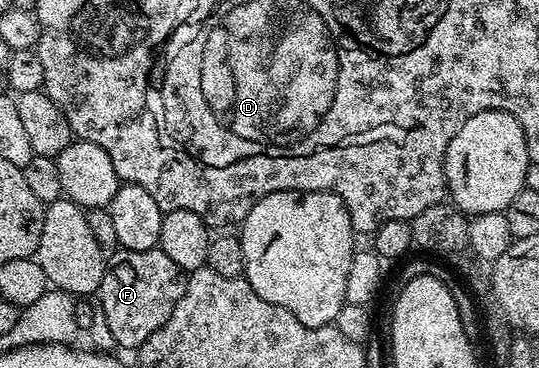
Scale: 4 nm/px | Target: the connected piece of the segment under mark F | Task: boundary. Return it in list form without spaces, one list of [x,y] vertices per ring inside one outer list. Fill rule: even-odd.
[[[160,246],[151,250],[121,248],[108,257],[103,282],[99,289],[99,304],[107,316],[107,323],[114,334],[118,349],[141,347],[175,310],[175,302],[185,289],[186,273],[181,271]],[[114,255],[114,256],[113,256]]]

